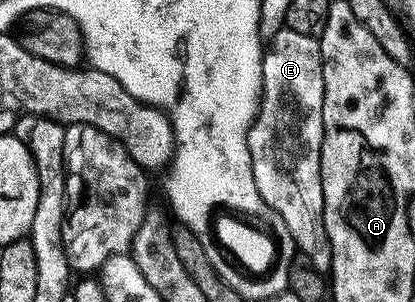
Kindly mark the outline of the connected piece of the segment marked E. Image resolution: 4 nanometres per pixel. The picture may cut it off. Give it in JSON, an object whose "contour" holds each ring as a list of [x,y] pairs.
{"contour":[[[284,26],[266,44],[263,53],[263,94],[261,104],[247,134],[253,177],[266,203],[279,214],[291,234],[298,254],[309,257],[317,270],[331,270],[331,246],[323,220],[323,190],[321,189],[321,145],[323,144],[323,58],[316,37],[293,33]]]}

